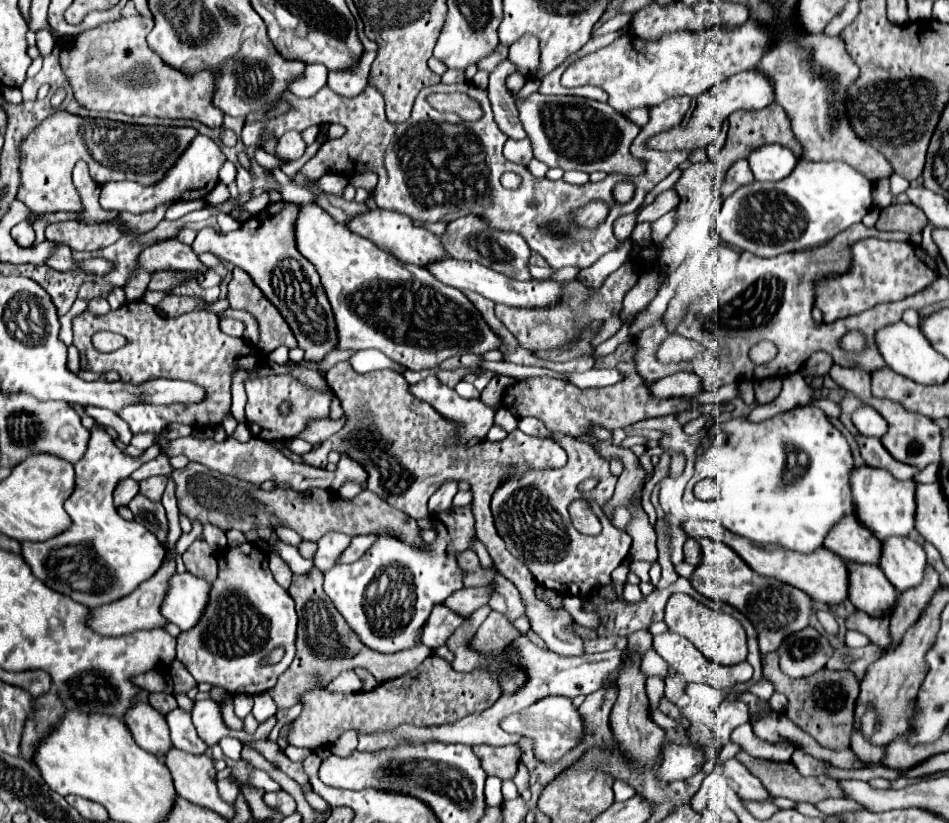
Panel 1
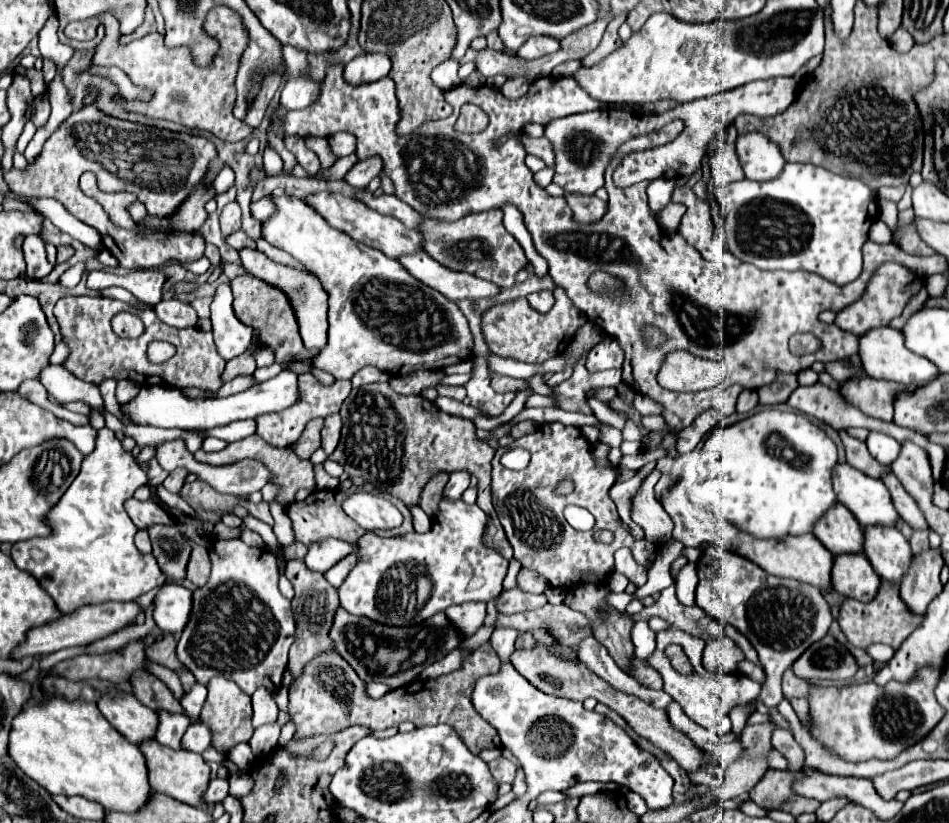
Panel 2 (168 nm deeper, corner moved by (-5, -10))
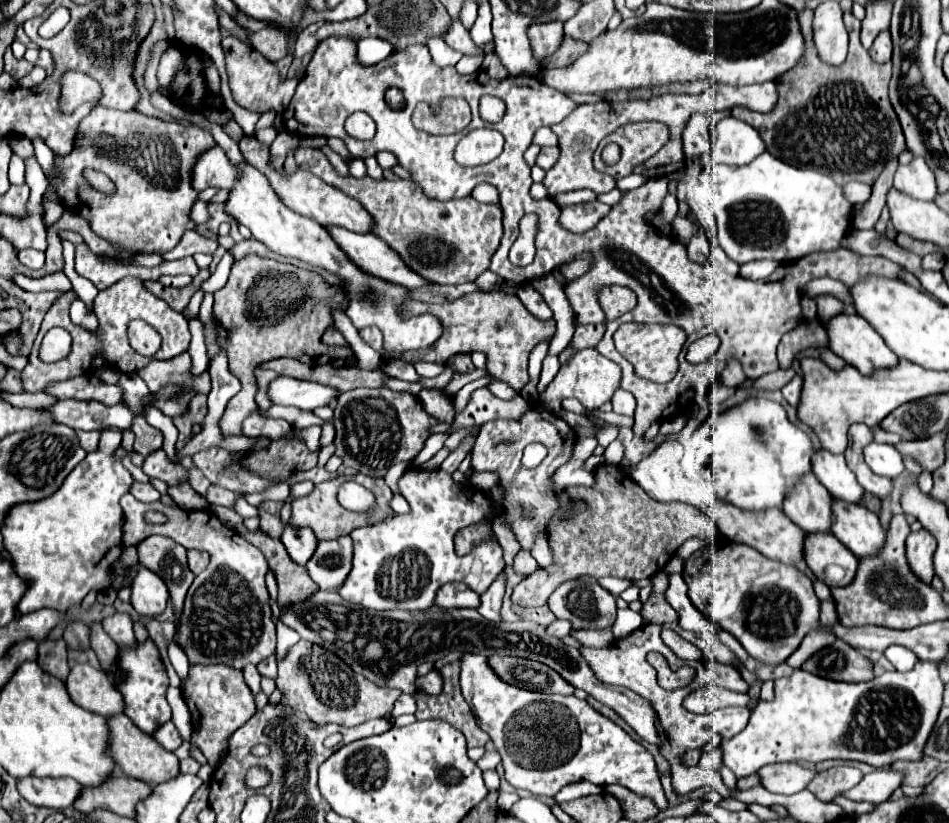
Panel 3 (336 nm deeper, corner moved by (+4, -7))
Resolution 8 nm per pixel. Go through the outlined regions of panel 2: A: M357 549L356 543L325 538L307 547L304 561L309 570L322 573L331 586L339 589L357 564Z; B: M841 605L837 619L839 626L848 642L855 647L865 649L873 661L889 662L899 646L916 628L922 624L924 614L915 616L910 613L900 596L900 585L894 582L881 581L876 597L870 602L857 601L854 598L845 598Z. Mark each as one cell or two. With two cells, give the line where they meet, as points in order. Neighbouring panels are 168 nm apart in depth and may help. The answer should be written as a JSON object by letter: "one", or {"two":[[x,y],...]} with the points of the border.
{"A":{"two":[[355,553],[345,555],[322,573]]},"B":{"two":[[865,649],[871,643],[879,642],[888,644],[895,651]]}}

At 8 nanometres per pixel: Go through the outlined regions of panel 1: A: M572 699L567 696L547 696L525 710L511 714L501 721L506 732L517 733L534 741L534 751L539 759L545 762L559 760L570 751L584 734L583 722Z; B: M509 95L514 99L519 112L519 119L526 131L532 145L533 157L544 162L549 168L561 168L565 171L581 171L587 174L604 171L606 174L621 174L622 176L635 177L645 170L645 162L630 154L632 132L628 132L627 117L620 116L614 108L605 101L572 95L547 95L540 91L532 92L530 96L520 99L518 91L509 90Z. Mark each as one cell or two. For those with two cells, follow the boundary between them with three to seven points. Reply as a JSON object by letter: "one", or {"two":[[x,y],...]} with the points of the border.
{"A":"one","B":"one"}

